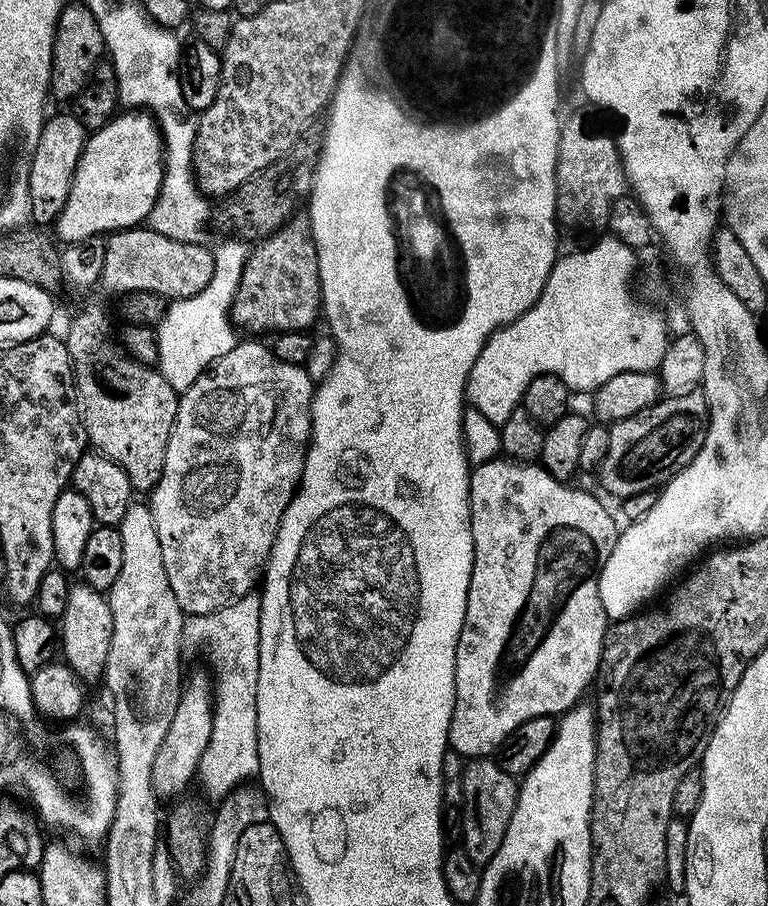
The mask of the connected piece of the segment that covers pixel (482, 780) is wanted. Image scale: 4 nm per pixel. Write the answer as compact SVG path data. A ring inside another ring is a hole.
M472 758L465 763L459 795L459 799L464 800L464 809L460 812L460 828L464 831L462 847L477 866L489 864L494 854L498 854L498 846L502 846L502 838L506 838L519 797L517 777L506 774L495 759Z

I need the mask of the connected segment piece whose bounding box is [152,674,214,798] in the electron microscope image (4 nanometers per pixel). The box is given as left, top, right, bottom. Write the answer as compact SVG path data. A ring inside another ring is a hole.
M196 674L188 682L180 693L178 710L174 710L174 718L170 722L170 730L166 730L166 738L154 757L154 790L157 797L172 796L176 798L188 783L195 781L198 776L200 759L206 750L206 742L210 742L210 730L212 729L212 706L214 692L210 687L210 680Z

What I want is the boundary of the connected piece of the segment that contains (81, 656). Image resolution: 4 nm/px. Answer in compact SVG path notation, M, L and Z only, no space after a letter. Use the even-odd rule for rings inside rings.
M83 582L72 584L66 598L66 610L58 620L58 648L63 663L68 665L81 684L100 684L104 678L106 662L110 658L110 642L114 634L114 618L110 614L108 597ZM64 652L64 656L63 656Z

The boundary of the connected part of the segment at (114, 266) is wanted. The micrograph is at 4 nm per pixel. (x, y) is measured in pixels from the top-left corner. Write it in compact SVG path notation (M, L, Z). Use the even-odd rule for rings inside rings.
M121 230L107 237L105 264L102 266L99 287L104 287L108 292L120 292L119 294L152 292L169 301L190 298L210 282L213 274L213 253L209 250L207 252L202 245L200 242L167 240L162 234L151 230Z

